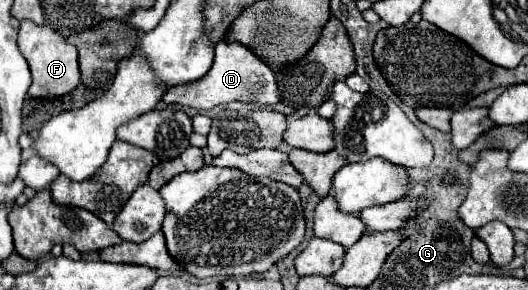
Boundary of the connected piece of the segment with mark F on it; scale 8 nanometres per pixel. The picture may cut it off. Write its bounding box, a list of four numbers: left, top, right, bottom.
[19,20,79,98]

